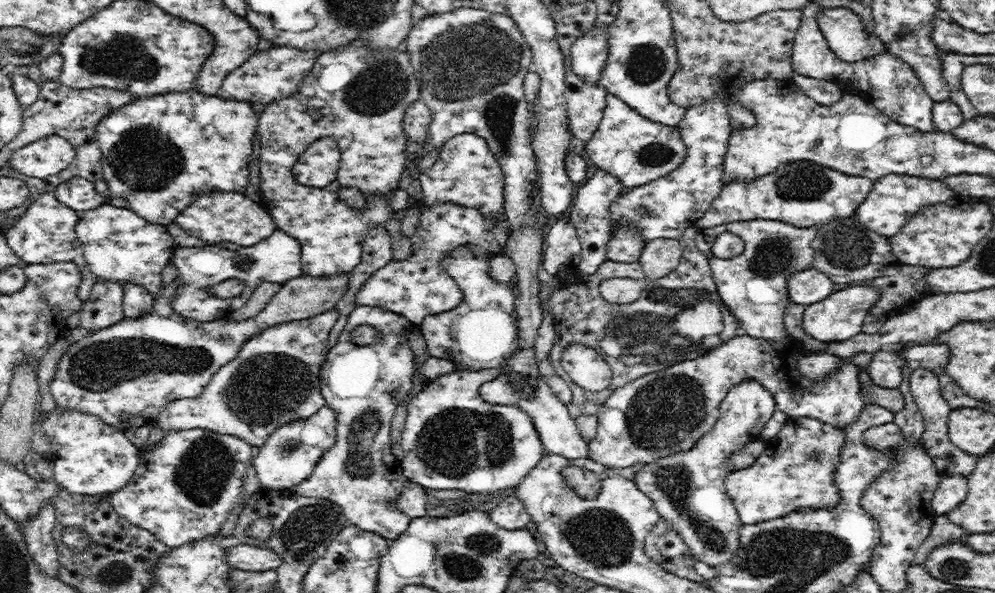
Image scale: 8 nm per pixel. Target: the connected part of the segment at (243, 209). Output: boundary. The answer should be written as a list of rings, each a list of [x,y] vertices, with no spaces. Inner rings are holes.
[[[234,191],[199,194],[184,210],[180,211],[175,218],[175,223],[188,235],[204,240],[206,243],[234,242],[242,247],[264,241],[277,230],[277,224],[264,207],[246,197],[244,193]]]

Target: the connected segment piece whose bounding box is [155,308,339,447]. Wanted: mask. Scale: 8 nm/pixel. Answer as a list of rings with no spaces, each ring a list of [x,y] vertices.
[[[336,308],[253,334],[240,352],[210,378],[198,398],[167,402],[155,423],[164,431],[202,428],[230,434],[260,447],[278,426],[306,420],[326,405],[321,393],[322,352],[339,314]]]

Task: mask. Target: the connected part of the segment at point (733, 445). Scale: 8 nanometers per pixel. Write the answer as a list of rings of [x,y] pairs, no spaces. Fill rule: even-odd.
[[[756,380],[741,382],[733,386],[719,406],[719,418],[710,432],[702,435],[692,449],[676,454],[667,454],[662,458],[642,465],[635,474],[637,487],[653,502],[654,508],[664,520],[672,523],[677,533],[684,539],[692,554],[708,566],[723,565],[739,549],[739,530],[743,522],[733,500],[728,496],[725,480],[732,471],[729,456],[750,441],[760,439],[762,429],[778,408],[773,393]]]

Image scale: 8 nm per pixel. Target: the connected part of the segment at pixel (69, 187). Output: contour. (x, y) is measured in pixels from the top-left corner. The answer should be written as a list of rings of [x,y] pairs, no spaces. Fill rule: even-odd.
[[[79,176],[72,177],[56,187],[58,200],[75,211],[86,211],[100,206],[105,199],[94,189],[94,183]]]

